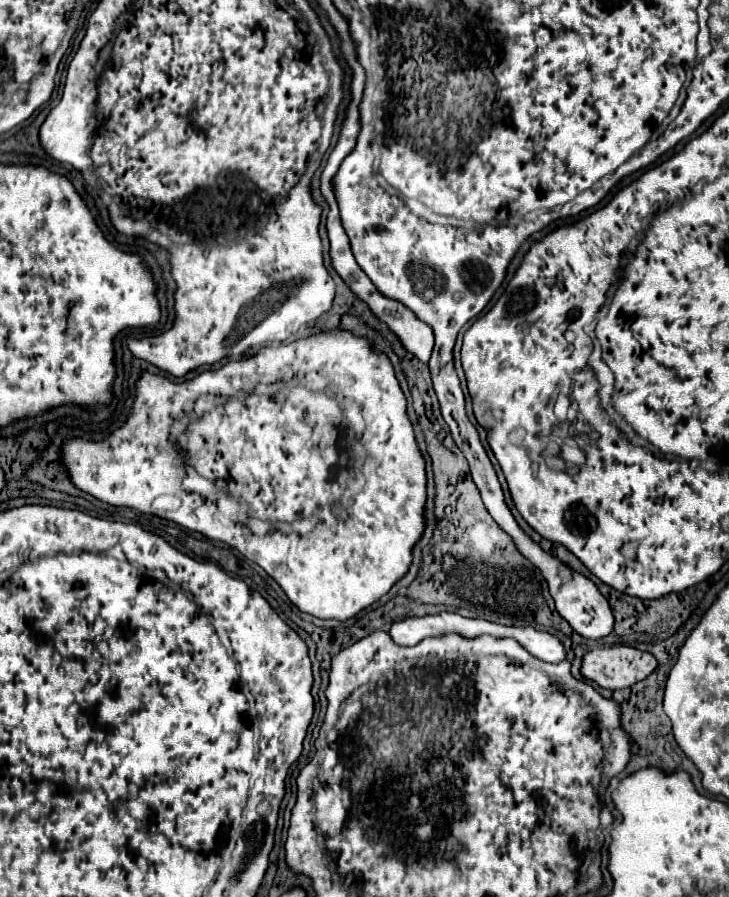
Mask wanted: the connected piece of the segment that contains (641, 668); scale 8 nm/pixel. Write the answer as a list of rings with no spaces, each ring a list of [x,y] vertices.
[[[594,647],[582,657],[580,673],[584,679],[594,681],[604,689],[626,689],[646,679],[656,665],[658,663],[650,653],[634,647]]]

